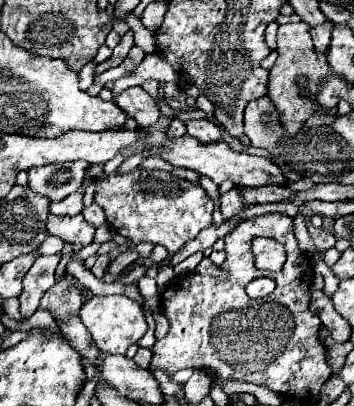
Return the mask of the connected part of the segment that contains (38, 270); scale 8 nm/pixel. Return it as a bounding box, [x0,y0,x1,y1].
[19,243,72,317]

